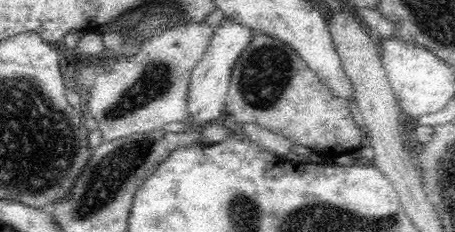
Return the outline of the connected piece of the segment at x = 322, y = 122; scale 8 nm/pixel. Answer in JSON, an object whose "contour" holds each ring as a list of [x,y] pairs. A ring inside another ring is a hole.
{"contour":[[[254,32],[229,75],[224,116],[233,117],[237,122],[259,124],[285,136],[291,144],[306,146],[319,155],[346,154],[361,146],[365,132],[355,125],[348,102],[333,94],[291,45]]]}

